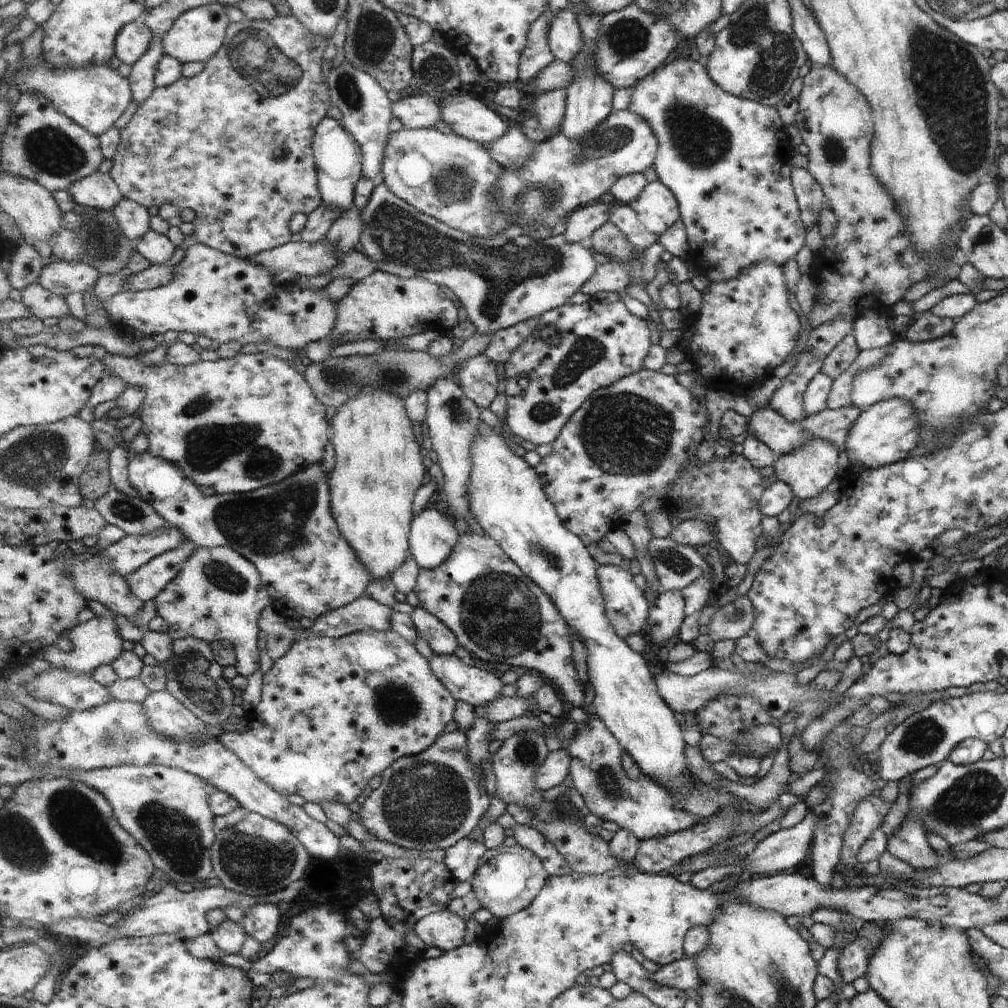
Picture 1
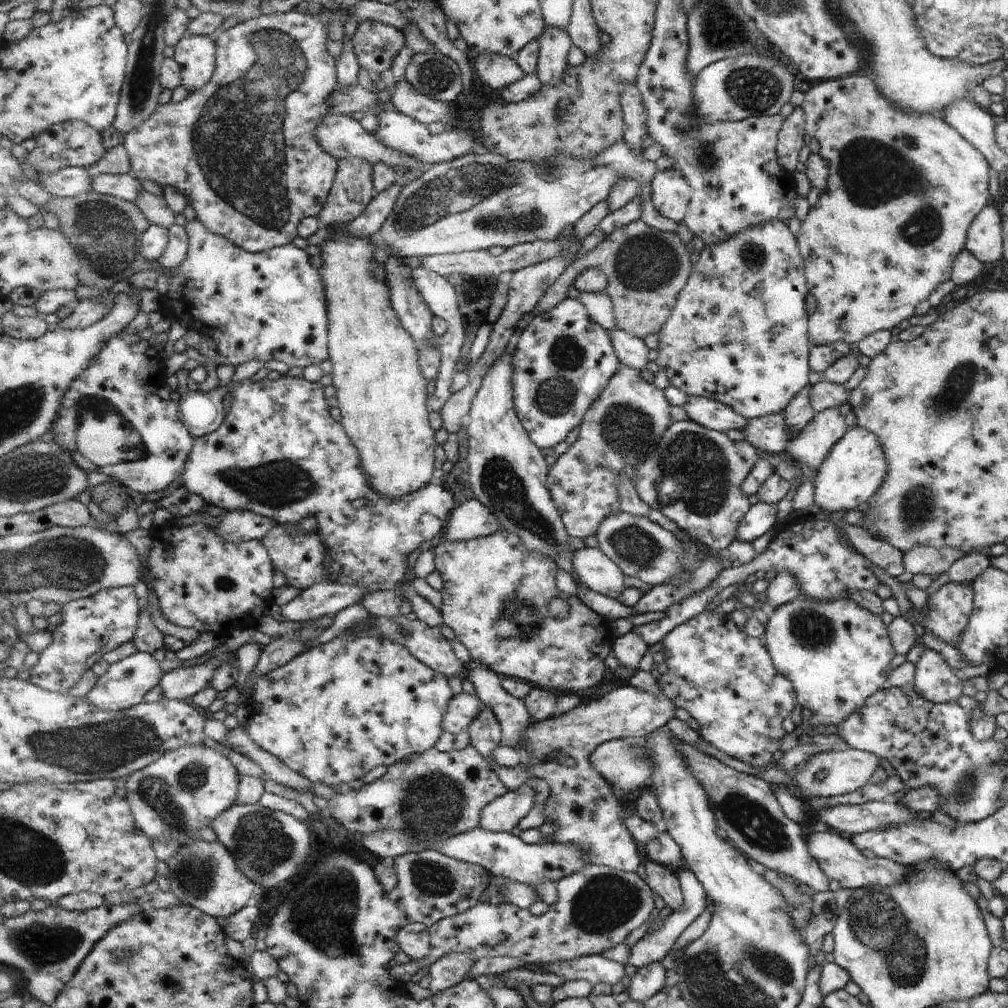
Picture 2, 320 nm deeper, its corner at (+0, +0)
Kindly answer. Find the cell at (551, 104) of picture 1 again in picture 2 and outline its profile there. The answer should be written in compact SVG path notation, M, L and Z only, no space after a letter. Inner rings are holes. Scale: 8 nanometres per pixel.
M546 26L541 37L540 55L538 58L537 74L545 83L554 85L566 79L567 75L567 56L569 50L573 48L573 39L566 30L557 27Z

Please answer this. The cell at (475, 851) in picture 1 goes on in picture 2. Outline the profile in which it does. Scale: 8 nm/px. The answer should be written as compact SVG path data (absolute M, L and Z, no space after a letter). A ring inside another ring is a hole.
M485 706L478 717L468 726L472 745L490 762L495 764L488 756L491 752L505 744L503 740L502 726L491 708Z

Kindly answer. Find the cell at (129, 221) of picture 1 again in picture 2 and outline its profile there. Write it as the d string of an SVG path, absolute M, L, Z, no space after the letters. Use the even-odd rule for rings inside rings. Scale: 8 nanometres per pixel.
M101 173L91 177L93 192L101 195L109 195L119 197L123 200L138 202L141 185L132 174L114 175L109 173Z

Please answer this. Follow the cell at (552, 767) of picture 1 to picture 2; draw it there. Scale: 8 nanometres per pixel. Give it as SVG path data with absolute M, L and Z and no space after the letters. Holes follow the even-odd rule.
M523 784L517 790L508 792L482 810L479 828L492 833L509 833L535 806L535 790L530 784Z

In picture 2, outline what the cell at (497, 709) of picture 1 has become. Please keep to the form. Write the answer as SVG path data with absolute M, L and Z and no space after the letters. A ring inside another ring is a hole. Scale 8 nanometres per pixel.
M459 693L450 701L443 719L443 730L457 736L467 731L468 726L476 720L482 712L483 706L480 698L475 694Z

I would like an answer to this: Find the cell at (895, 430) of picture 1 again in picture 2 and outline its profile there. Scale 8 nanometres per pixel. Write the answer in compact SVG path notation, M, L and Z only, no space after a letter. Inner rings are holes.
M853 426L834 444L814 477L814 508L823 513L856 509L873 496L885 476L886 462L874 434Z

